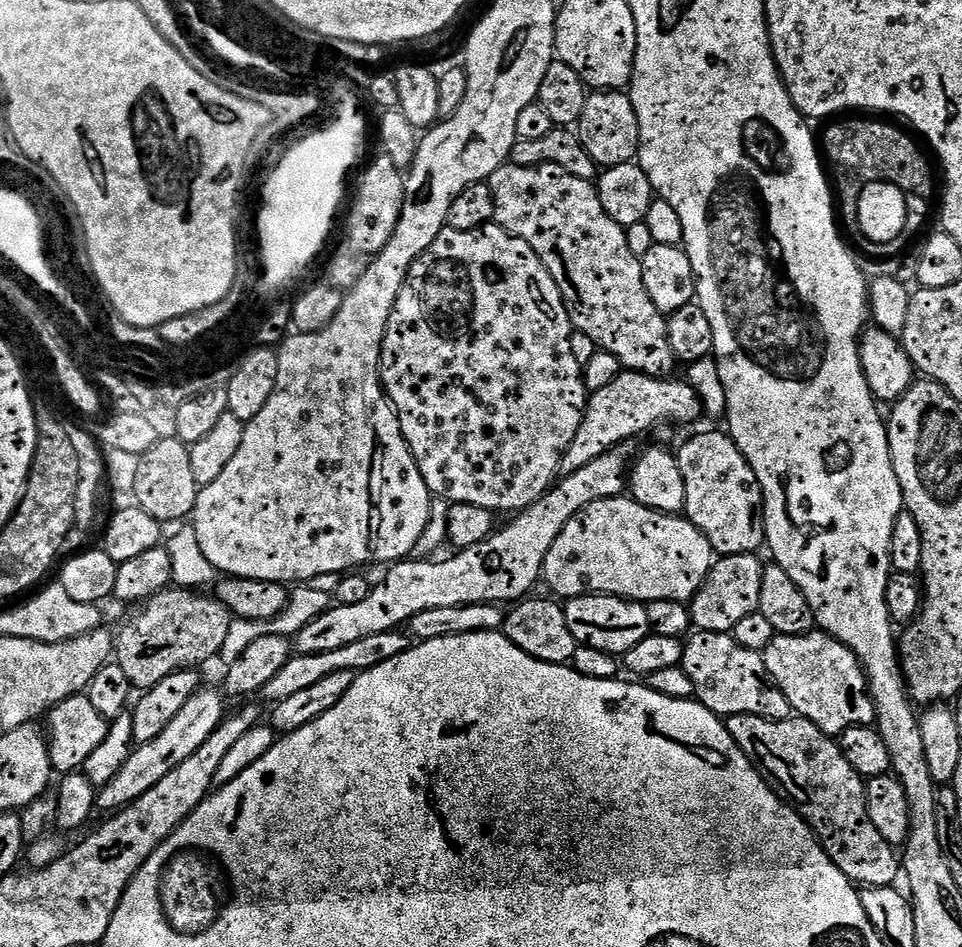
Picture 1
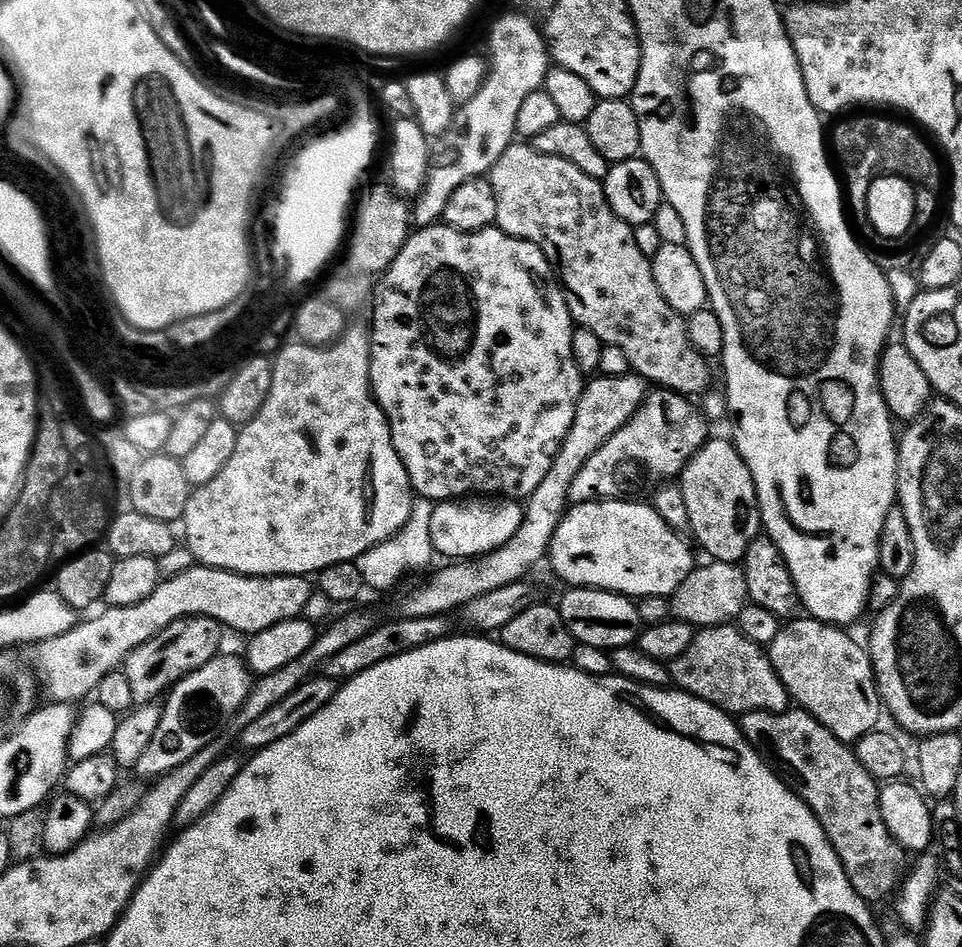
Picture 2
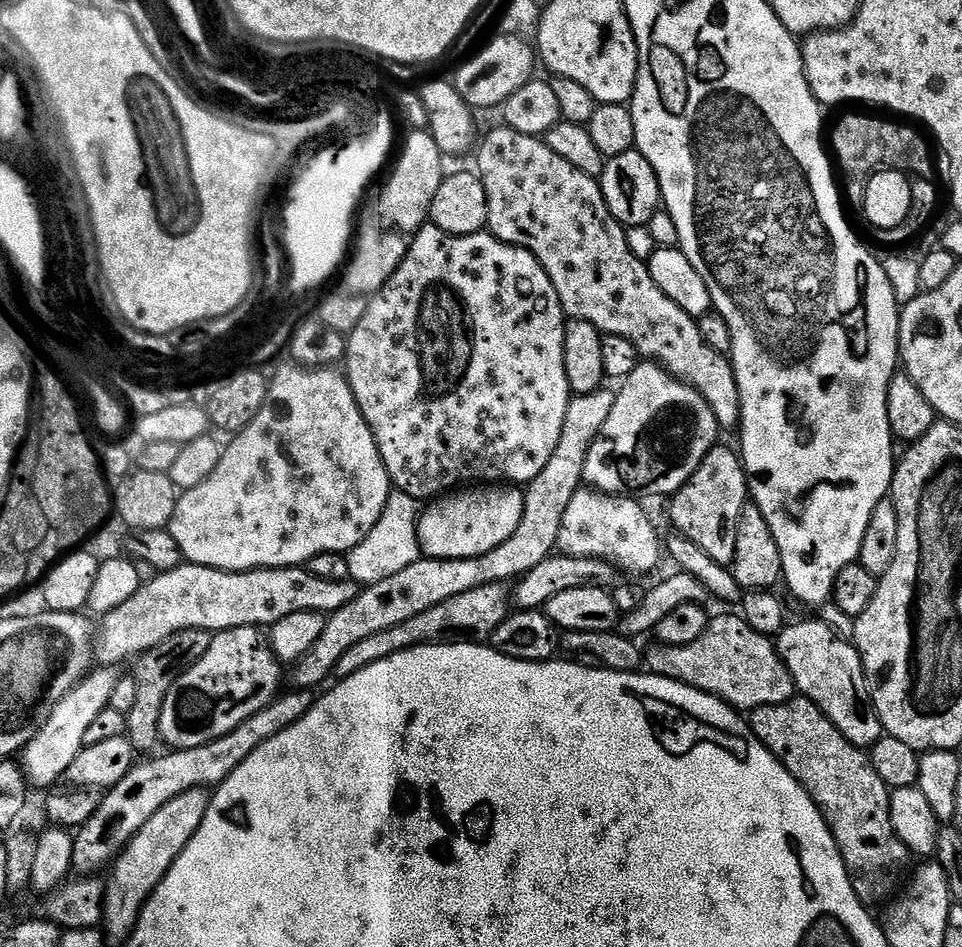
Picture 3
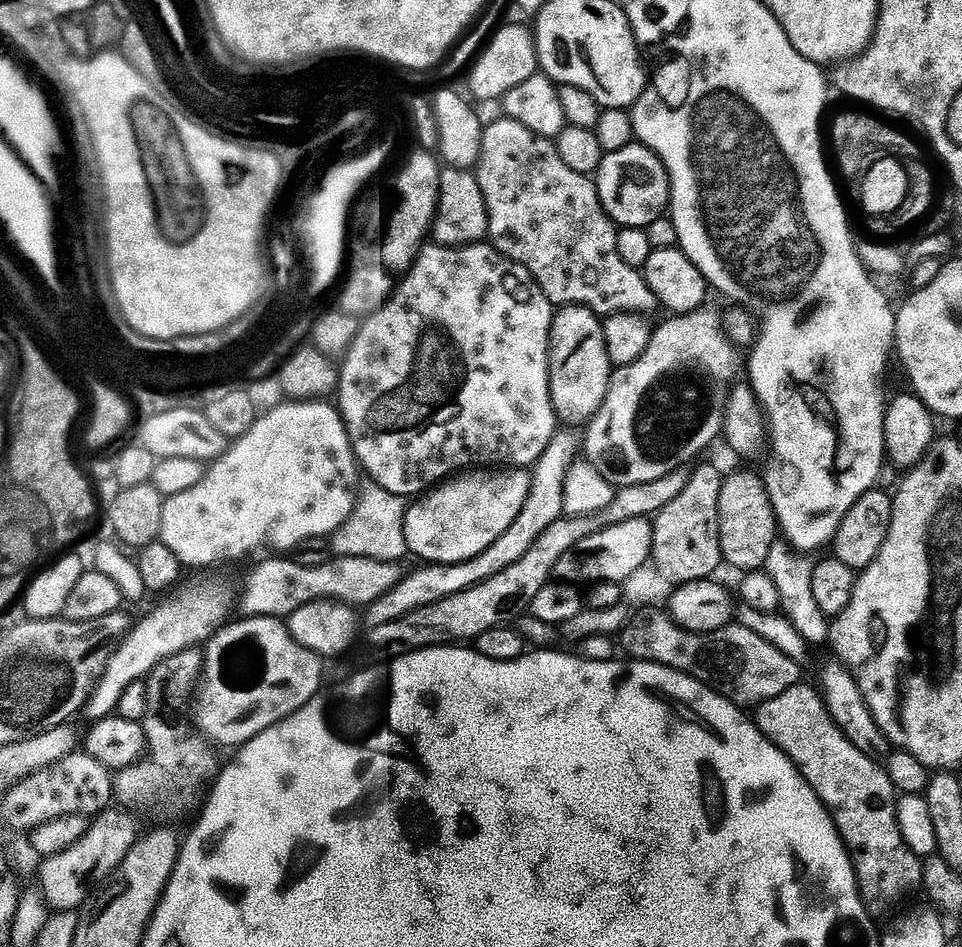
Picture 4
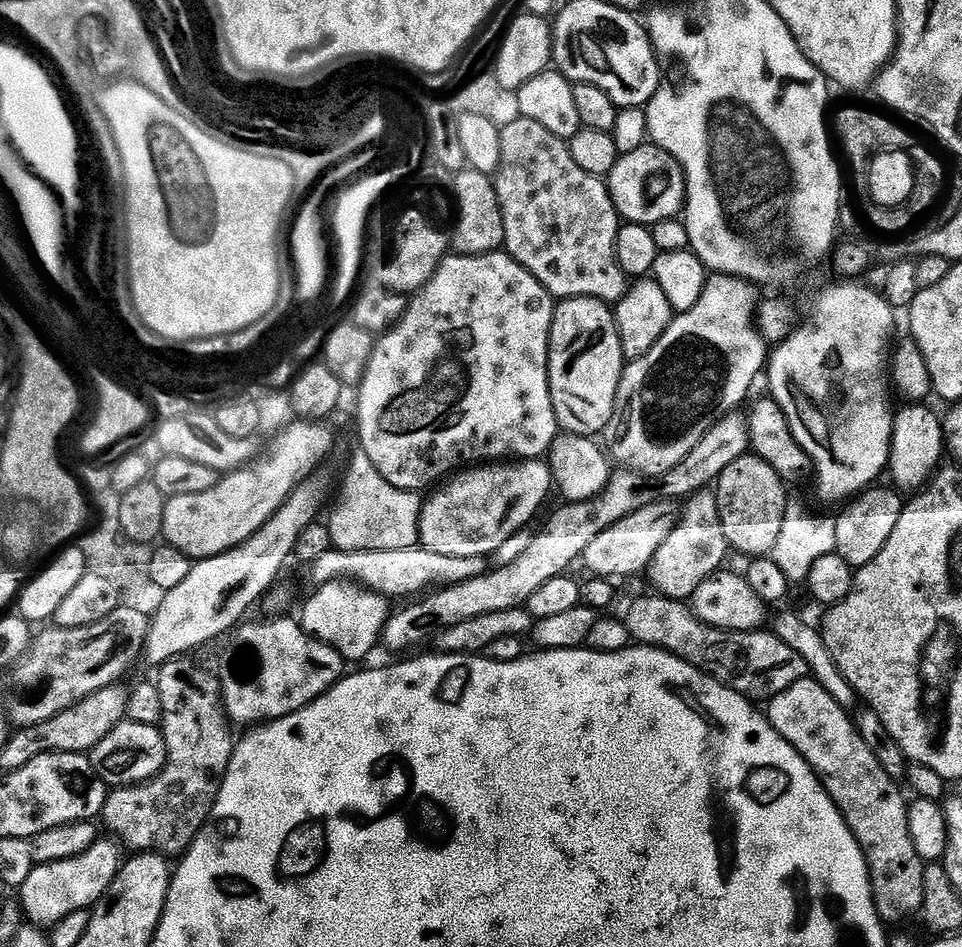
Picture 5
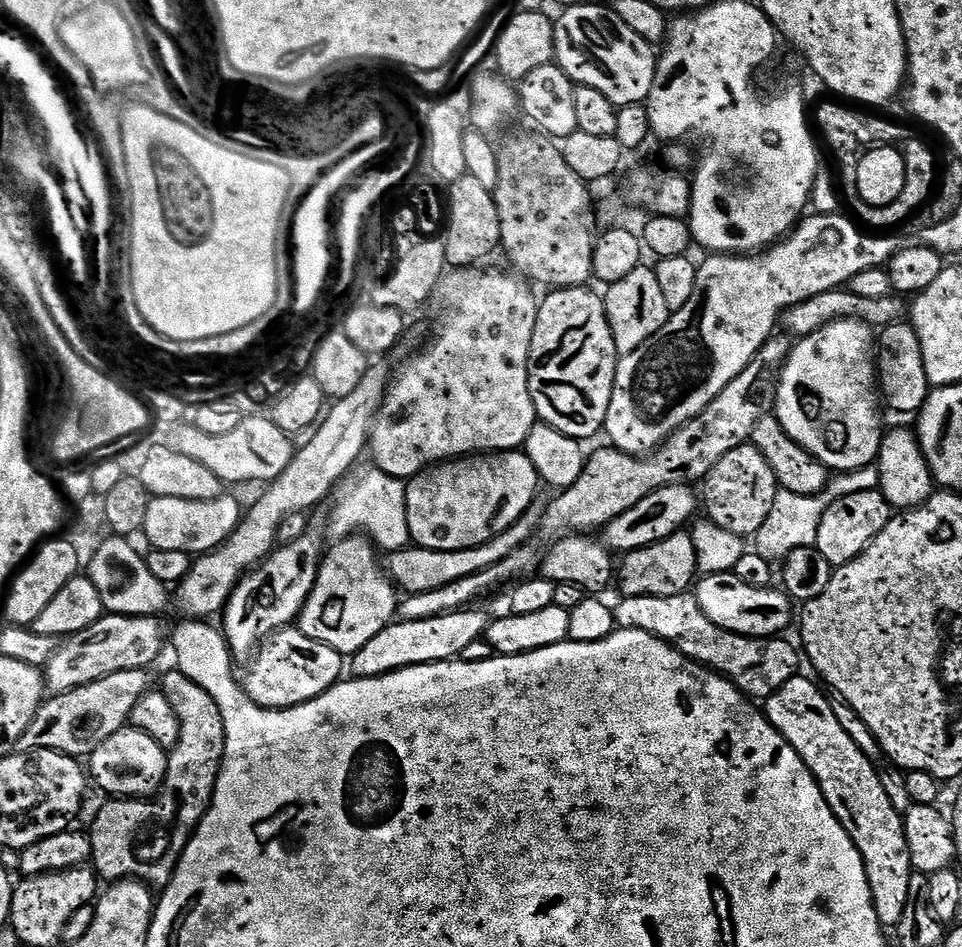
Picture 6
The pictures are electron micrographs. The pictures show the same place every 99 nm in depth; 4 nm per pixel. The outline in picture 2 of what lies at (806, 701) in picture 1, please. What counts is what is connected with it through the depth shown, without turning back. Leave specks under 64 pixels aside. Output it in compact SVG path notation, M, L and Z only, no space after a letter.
M792 618L781 627L777 636L767 645L766 651L778 678L786 686L789 697L796 700L801 709L809 712L826 730L830 730L843 744L852 746L866 734L877 731L881 727L880 691L876 688L876 675L872 669L872 660L868 649L863 643L851 640L847 631L841 630L835 624L824 624L820 620Z

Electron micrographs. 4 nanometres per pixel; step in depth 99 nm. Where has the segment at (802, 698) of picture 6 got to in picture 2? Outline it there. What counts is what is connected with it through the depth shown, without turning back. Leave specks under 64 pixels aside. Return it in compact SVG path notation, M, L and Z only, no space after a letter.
M803 710L746 712L739 717L738 723L740 732L748 739L750 746L772 765L776 775L793 792L808 803L822 830L828 835L828 841L838 854L846 870L846 878L850 878L850 886L854 886L856 893L865 902L884 900L888 895L891 897L906 876L906 853L903 846L892 837L890 830L886 830L886 822L882 822L881 785L870 774L866 774L866 766L858 762L855 751Z

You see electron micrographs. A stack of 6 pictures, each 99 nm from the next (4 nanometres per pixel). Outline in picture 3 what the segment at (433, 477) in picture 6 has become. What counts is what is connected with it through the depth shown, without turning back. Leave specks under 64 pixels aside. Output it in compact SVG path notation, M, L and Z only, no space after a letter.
M468 486L441 495L419 513L419 538L423 555L437 560L484 556L494 550L494 546L502 546L502 542L506 542L506 538L518 530L523 509L524 494L516 486Z

